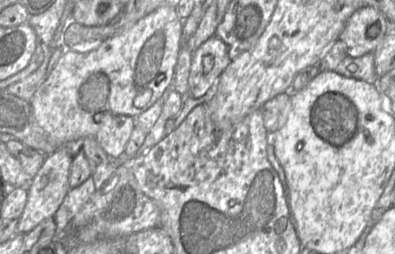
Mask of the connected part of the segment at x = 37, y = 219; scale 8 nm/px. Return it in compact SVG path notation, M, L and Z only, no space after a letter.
M63 148L45 155L44 162L27 186L27 202L18 219L17 233L27 234L43 220L54 217L69 191L72 156Z

